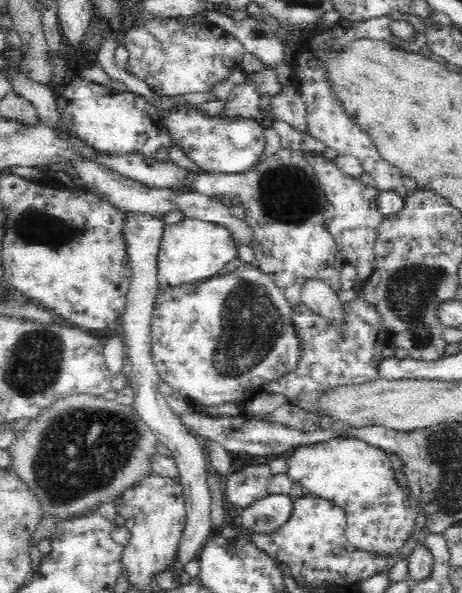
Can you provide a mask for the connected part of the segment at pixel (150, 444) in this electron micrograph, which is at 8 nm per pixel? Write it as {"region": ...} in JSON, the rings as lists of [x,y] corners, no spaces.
{"region":[[[82,392],[56,399],[30,418],[22,430],[15,431],[15,437],[7,448],[9,465],[6,469],[17,476],[37,498],[43,516],[66,522],[96,512],[100,504],[116,500],[124,490],[132,488],[144,478],[150,478],[154,473],[152,460],[160,455],[156,451],[158,444],[160,441],[154,431],[140,419],[132,405],[124,405],[116,399],[106,400],[104,395]]]}

